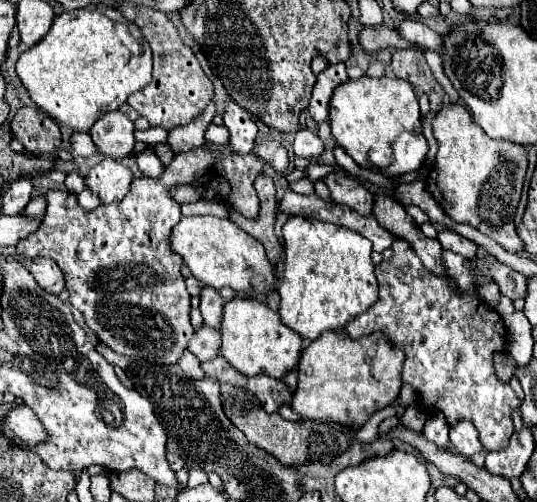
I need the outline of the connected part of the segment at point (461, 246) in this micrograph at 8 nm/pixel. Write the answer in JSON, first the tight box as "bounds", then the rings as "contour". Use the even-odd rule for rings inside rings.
{"bounds":[437,229,477,259],"contour":[[[445,229],[445,231],[439,233],[437,239],[439,239],[439,243],[443,245],[443,249],[449,249],[449,251],[453,251],[453,253],[459,253],[459,255],[463,255],[465,259],[473,259],[473,257],[475,257],[477,245],[475,245],[473,241],[461,237],[461,235],[455,233],[455,231]]]}

